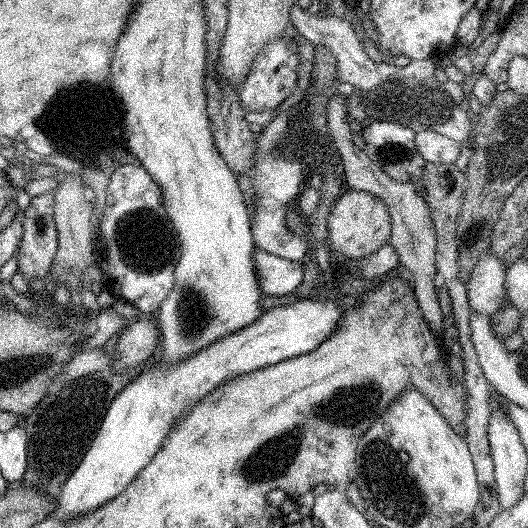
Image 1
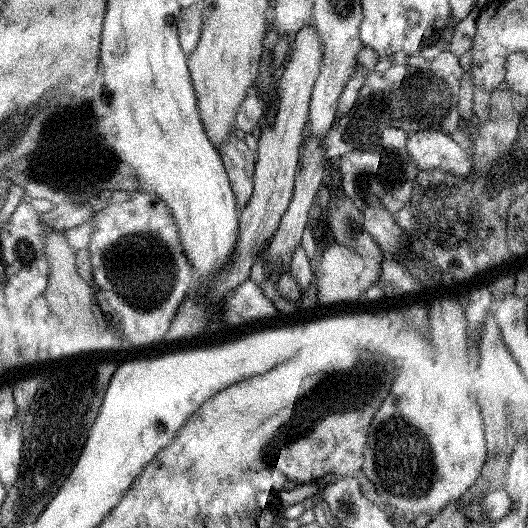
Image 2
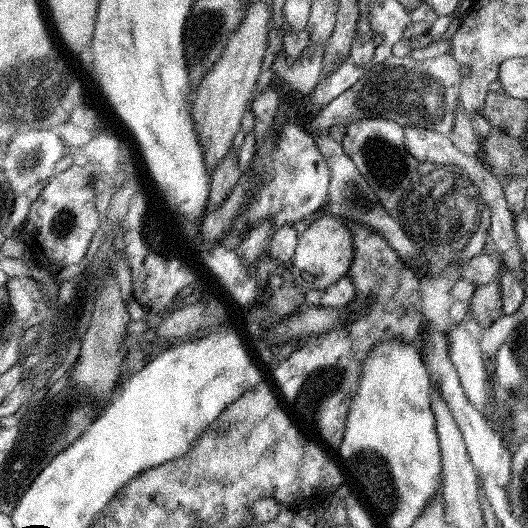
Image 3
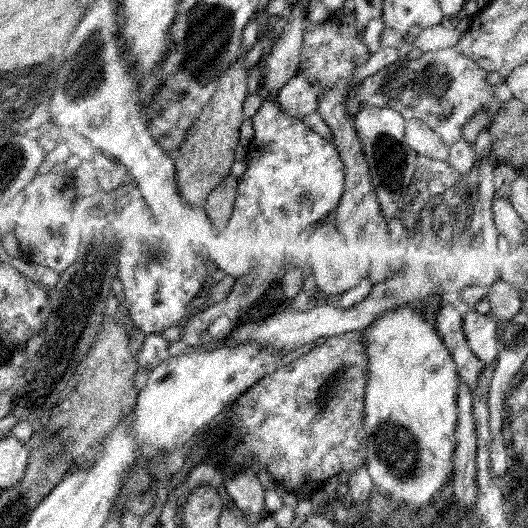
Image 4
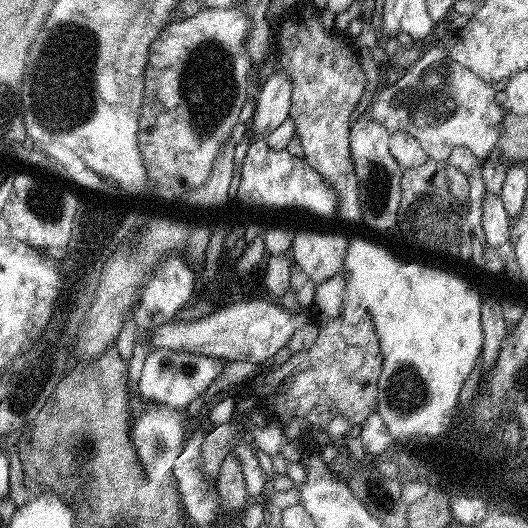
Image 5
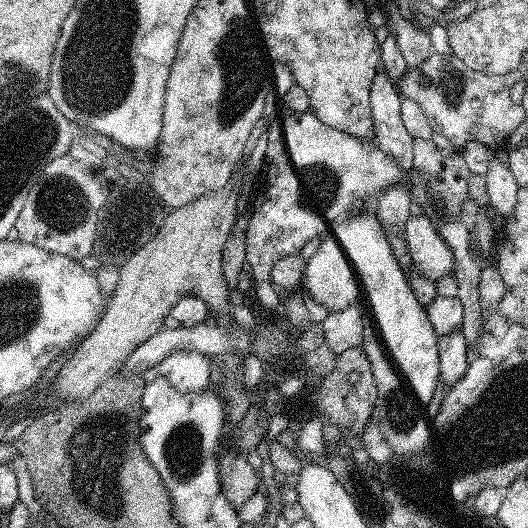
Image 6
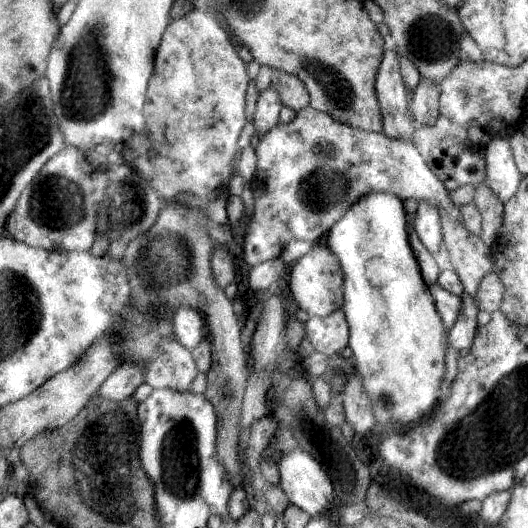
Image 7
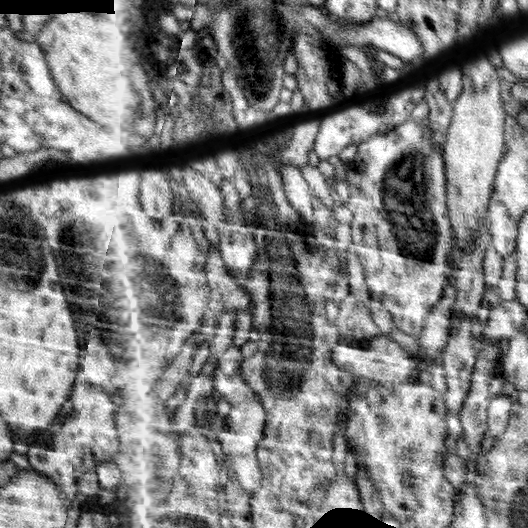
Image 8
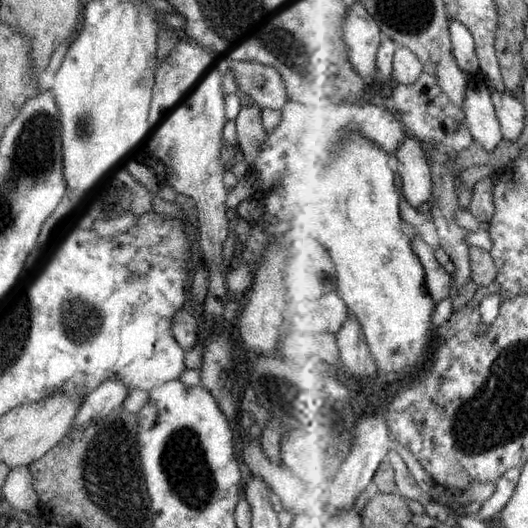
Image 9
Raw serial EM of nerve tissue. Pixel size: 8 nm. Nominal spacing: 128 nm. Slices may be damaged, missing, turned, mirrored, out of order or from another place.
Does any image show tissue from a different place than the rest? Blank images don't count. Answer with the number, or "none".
8

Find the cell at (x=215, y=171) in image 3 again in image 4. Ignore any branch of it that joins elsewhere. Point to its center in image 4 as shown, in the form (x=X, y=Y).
(x=219, y=205)

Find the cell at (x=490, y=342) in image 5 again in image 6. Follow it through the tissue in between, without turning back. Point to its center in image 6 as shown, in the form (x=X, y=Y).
(x=453, y=347)

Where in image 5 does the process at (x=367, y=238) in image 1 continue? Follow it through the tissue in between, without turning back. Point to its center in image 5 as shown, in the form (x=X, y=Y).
(x=319, y=243)

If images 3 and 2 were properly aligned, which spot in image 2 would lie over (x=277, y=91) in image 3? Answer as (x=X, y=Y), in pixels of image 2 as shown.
(x=273, y=102)

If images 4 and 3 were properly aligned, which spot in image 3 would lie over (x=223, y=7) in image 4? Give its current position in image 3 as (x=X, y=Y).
(x=225, y=17)

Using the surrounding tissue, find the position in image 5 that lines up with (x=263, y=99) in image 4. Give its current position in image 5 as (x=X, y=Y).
(x=261, y=131)

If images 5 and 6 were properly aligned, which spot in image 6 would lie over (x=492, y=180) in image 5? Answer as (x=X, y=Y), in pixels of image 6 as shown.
(x=506, y=174)

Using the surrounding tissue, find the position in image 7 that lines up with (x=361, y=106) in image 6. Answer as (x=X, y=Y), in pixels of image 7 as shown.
(x=367, y=106)

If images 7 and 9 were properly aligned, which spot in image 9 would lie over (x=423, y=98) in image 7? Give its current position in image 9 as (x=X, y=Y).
(x=400, y=68)

